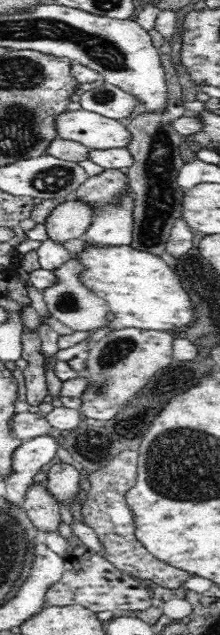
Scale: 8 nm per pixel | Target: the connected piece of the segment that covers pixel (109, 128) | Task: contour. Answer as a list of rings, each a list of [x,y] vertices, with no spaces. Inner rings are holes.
[[[80,109],[57,117],[58,139],[77,141],[89,149],[127,147],[134,137],[123,121]]]

